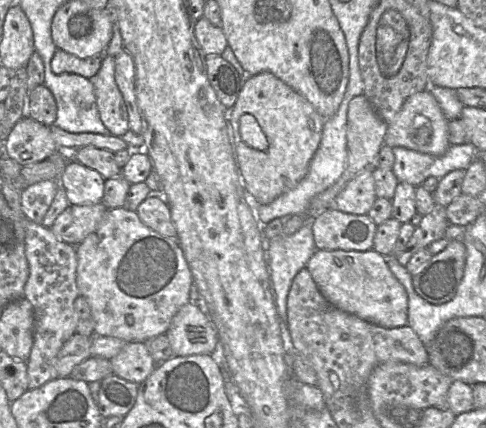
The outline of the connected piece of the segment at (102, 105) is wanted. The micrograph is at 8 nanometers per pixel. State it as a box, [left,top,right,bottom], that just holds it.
[89,54,129,137]

